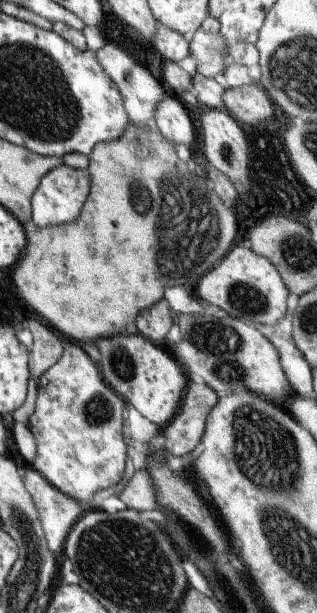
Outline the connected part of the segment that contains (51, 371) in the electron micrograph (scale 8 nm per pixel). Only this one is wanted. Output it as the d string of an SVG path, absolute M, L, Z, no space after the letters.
M70 343L63 350L63 356L54 365L51 366L38 380L38 394L35 402L35 409L28 422L28 427L34 435L37 444L36 457L33 463L30 464L32 468L36 469L52 486L55 486L62 494L76 499L89 509L87 504L92 500L93 495L97 490L108 488L108 486L117 485L123 477L123 470L126 462L126 444L124 443L124 436L122 435L122 424L124 424L124 400L118 396L108 384L106 384L98 366L90 359L86 351L82 347L75 346Z

